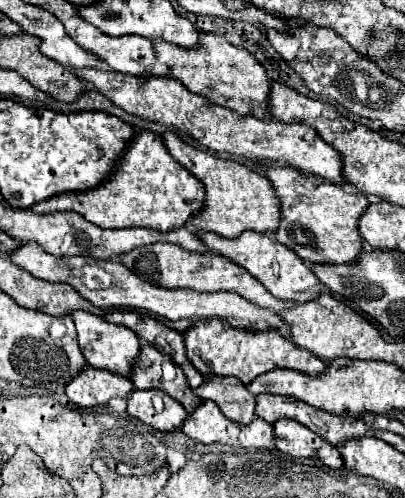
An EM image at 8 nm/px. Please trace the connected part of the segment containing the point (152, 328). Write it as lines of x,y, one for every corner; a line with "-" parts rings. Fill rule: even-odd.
115,310
115,312
107,312
105,314
107,322
113,324
121,324
125,328
131,328
143,342
159,348
159,352
165,352
171,356
171,360
175,360
175,364
179,364
187,376
189,386
195,390
199,388
199,384
203,384
203,376
199,370
195,370
185,354
185,340
181,332
175,332
171,328
167,328
165,324
149,318
149,316
141,316
137,312
129,312
129,310

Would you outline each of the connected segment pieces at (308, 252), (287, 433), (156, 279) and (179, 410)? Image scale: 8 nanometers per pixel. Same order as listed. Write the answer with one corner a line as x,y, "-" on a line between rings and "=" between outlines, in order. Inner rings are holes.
269,166
265,176
271,180
283,208
283,218
275,240
295,250
305,262
311,264
353,264
363,252
363,238
359,236
359,218
367,210
367,196
353,188
341,188
337,184
323,184
313,174
305,174
293,168
=
283,418
277,420
273,428
275,428
275,446
281,452
293,458
319,458
329,468
343,468
341,452
315,432
307,430
307,426
=
151,244
151,246
135,248
133,252
127,252
119,258
121,258
121,264
125,264
131,272
135,272
143,280
147,280
151,284
159,284
163,288
189,288
195,292
219,292
219,290
237,292
243,298
247,298
249,302
269,308
273,312
281,312
281,310
297,306
295,302
285,302
285,300
271,296
269,290
259,280
255,280
243,266
239,266
227,258
221,258
217,252
191,254
177,244
=
133,390
131,396
127,398
127,412
135,418
139,418
141,422
161,430
161,432
173,432
177,428
181,428
181,424
187,418
185,408
173,400
171,396
163,394
159,390
-
163,398
164,404
161,402

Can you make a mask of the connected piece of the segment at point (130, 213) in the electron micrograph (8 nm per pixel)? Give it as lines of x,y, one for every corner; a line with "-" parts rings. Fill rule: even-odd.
147,130
135,132
135,138
129,142
125,154
117,162
111,180
87,192
59,194
51,200
43,200
31,206
31,210
37,214
51,214
61,210
77,212
101,228
151,228
159,232
169,232
185,226
189,218
199,214
203,208
203,182
191,176
187,168
169,156
161,136

